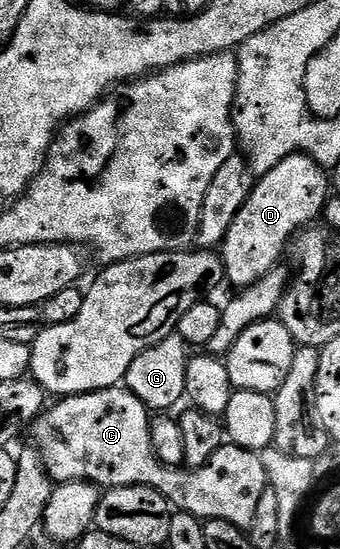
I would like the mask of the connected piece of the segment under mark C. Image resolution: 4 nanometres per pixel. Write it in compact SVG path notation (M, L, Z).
M116 387L111 389L96 390L94 393L79 394L77 396L63 397L56 402L58 405L48 410L44 415L37 418L31 426L31 437L35 442L36 448L41 454L41 458L45 460L45 464L49 470L49 476L53 478L54 482L64 483L67 481L90 481L93 485L100 487L102 490L108 491L110 489L122 489L123 487L131 487L132 485L146 485L152 489L157 489L166 499L169 500L170 506L174 510L190 513L196 517L201 518L202 522L210 521L211 519L223 519L227 523L235 523L235 527L249 530L253 525L255 519L255 511L259 511L259 499L263 499L263 491L269 488L269 480L267 479L267 471L263 467L260 456L252 449L244 449L232 443L226 443L221 446L219 451L215 451L215 455L211 455L211 459L203 467L198 469L190 469L188 467L178 467L176 465L165 465L155 455L153 444L151 443L151 431L149 430L151 424L151 411L147 408L141 400L139 400L130 389L124 387Z

